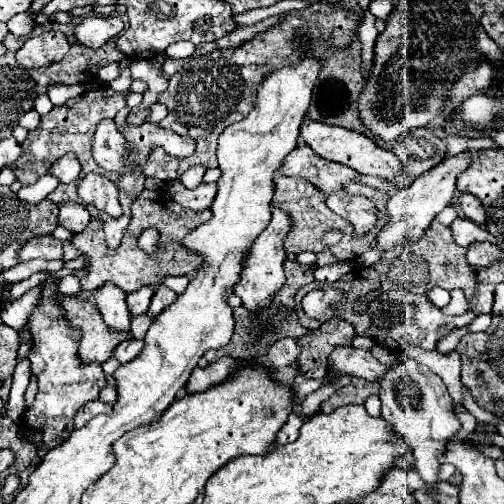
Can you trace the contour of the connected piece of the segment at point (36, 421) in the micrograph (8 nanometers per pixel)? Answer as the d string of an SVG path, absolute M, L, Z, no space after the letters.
M50 276L44 282L42 296L40 296L36 310L28 318L30 328L32 328L32 336L34 336L34 344L32 344L28 360L32 362L32 374L38 376L38 388L40 390L38 390L34 404L24 412L24 424L28 424L30 428L44 430L44 444L38 448L40 456L46 450L62 444L70 436L70 432L74 428L74 422L72 422L74 414L86 402L96 400L100 390L106 384L102 364L96 364L96 362L88 364L88 366L80 364L76 354L78 354L81 332L74 330L70 326L70 322L60 316L60 310L56 306L58 300L54 300L56 292L58 292L56 278Z

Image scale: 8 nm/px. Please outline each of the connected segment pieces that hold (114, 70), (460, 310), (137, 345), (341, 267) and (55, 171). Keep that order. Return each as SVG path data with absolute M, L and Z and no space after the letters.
M114 62L114 64L108 64L108 66L104 66L104 68L98 70L98 78L100 78L104 84L112 82L116 76L118 76L118 64L116 64L116 62Z
M456 288L456 290L452 290L450 294L452 294L452 300L450 300L448 306L442 308L442 312L444 312L444 314L452 314L452 316L464 314L464 310L466 310L466 306L468 306L464 292L462 292L460 288Z
M126 340L126 342L122 342L122 344L118 344L114 348L114 358L120 364L126 364L126 362L130 362L132 358L136 358L140 354L142 346L144 346L142 340Z
M338 262L334 266L316 266L314 268L314 280L322 282L322 284L334 284L338 278L348 274L350 270L352 270L352 266L348 262Z
M66 154L56 160L56 164L50 170L52 176L56 176L60 182L74 182L80 174L80 162L74 154Z

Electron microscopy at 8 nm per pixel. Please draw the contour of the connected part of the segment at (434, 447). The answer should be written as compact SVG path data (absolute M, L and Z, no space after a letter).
M408 358L400 362L394 370L390 370L380 384L382 384L380 388L382 418L394 426L394 430L404 438L404 442L408 442L408 446L414 452L416 472L426 484L426 492L436 494L438 468L446 452L448 436L452 436L456 430L462 428L454 412L454 402L444 382L428 366L422 366Z

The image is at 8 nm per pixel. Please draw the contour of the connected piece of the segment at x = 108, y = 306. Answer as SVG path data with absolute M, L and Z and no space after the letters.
M104 284L96 292L96 306L110 330L130 332L132 314L126 306L126 294L114 284Z

